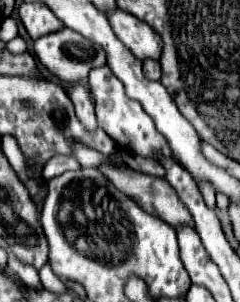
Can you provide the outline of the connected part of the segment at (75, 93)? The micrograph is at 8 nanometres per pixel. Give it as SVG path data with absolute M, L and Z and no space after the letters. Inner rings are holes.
M76 85L76 87L70 89L68 95L70 95L70 99L76 107L76 117L78 117L78 121L82 121L82 127L86 127L88 131L98 129L96 115L94 115L94 103L90 99L88 87L86 85Z

